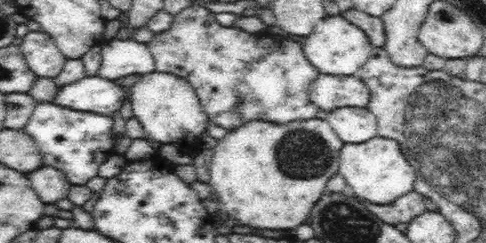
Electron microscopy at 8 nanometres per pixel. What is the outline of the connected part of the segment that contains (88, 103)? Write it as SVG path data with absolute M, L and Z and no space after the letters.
M85 76L75 83L60 87L56 93L55 102L57 105L69 107L74 110L90 111L101 115L112 116L120 109L123 101L129 97L129 90L119 86L115 80L103 79L102 77Z

